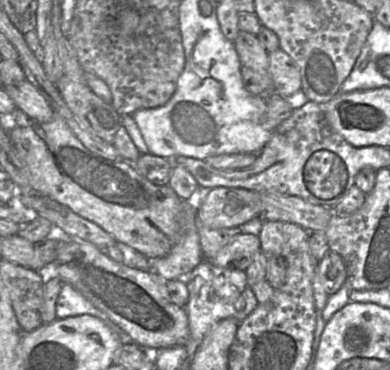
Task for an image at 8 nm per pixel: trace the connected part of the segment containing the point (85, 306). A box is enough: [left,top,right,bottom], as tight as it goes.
[56,283,133,343]

